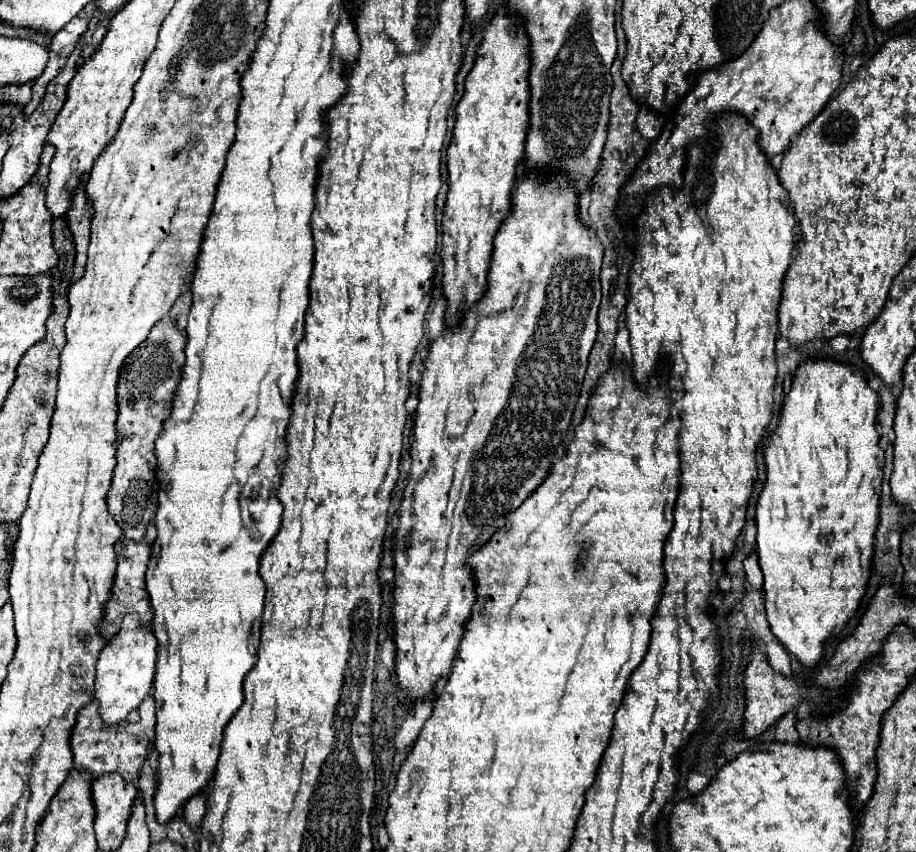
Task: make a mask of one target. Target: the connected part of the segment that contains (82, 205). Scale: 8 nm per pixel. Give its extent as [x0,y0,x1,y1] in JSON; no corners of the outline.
[67,178,91,280]

